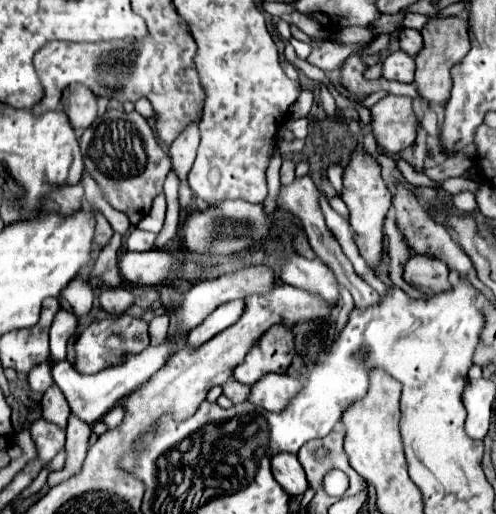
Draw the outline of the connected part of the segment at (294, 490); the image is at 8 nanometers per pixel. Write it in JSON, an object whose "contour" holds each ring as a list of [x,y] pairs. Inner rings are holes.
{"contour":[[[277,454],[271,460],[271,468],[273,468],[273,476],[275,480],[281,484],[281,488],[289,494],[289,496],[301,496],[305,494],[305,490],[309,488],[307,476],[303,466],[299,464],[295,454]]]}

